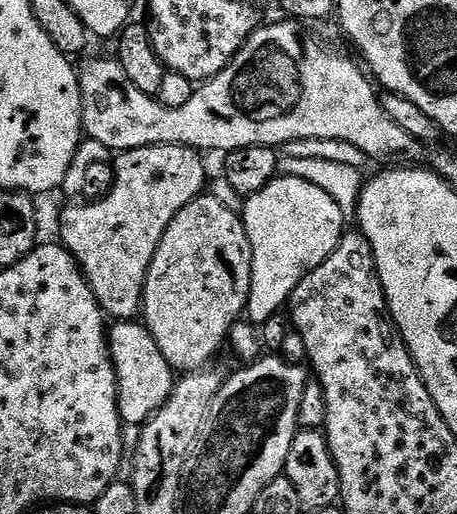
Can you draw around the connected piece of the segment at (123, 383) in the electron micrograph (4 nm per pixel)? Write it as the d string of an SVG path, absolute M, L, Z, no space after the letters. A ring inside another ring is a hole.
M117 322L114 323L114 328L110 327L107 332L109 342L109 355L113 357L113 368L117 371L117 405L121 407L121 418L126 425L137 424L136 426L144 425L146 420L152 420L166 404L169 403L175 391L175 369L167 362L167 358L159 350L159 346L155 342L155 338L150 334L148 328L141 322Z

